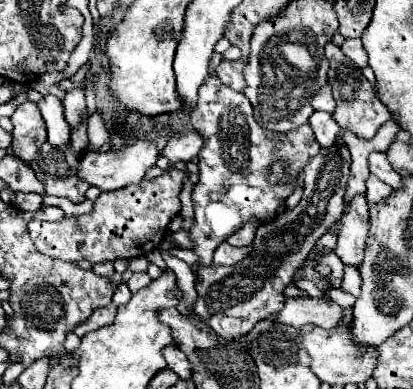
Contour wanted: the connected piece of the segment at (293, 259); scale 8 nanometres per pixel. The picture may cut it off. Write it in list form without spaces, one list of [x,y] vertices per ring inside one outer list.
[[[339,147],[321,149],[313,161],[303,169],[303,199],[297,207],[263,223],[255,235],[255,253],[231,267],[201,265],[197,269],[197,303],[193,311],[219,337],[239,339],[247,335],[259,319],[281,311],[283,289],[293,281],[297,269],[303,267],[309,251],[317,239],[327,233],[329,225],[343,213],[343,195],[349,179],[349,163],[341,157]]]

